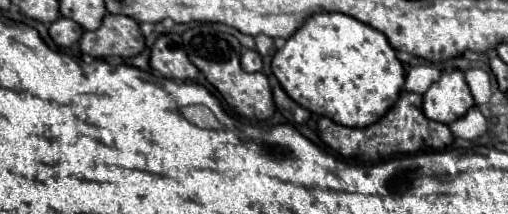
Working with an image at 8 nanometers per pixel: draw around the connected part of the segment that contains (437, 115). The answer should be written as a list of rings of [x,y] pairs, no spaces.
[[[461,70],[443,72],[423,94],[423,112],[429,120],[451,124],[475,106],[471,90]]]

